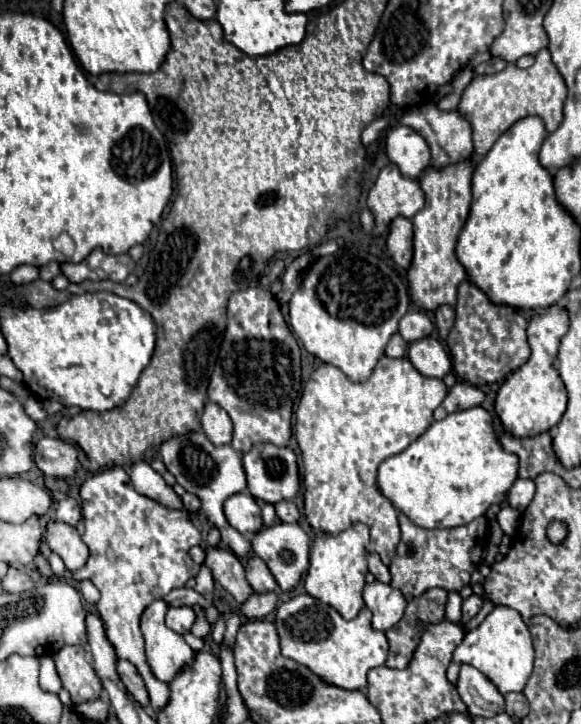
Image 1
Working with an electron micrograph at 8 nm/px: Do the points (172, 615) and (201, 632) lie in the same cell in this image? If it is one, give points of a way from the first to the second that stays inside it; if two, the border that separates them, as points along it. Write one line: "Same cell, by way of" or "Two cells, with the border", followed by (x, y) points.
Two cells, with the border (191, 631), (191, 628), (195, 625), (196, 622), (196, 612), (192, 608)

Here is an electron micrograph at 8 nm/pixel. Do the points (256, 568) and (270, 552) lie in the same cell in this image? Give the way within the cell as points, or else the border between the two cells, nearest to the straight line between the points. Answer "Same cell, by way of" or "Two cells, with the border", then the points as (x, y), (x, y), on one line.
Two cells, with the border (251, 554), (259, 556), (259, 558), (262, 558), (267, 563), (269, 570), (271, 570), (271, 574), (273, 574), (275, 580), (277, 581), (279, 592)

